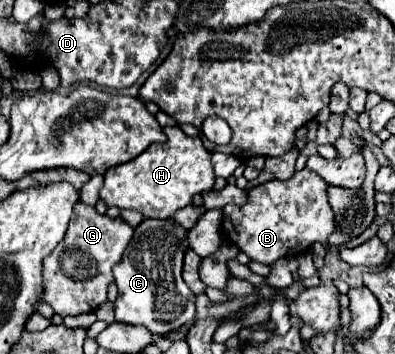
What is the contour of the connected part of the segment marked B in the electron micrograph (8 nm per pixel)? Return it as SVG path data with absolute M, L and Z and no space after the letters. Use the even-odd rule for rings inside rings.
M302 169L296 171L288 181L272 179L268 183L256 185L248 191L248 203L246 205L226 205L224 207L224 219L222 219L222 231L226 239L240 247L252 261L260 261L266 265L272 265L280 257L298 257L304 251L308 251L314 243L322 243L328 247L328 237L334 231L334 211L326 197L326 183L312 171Z

